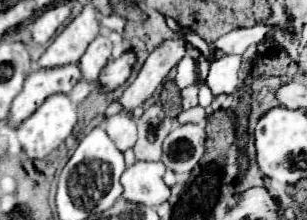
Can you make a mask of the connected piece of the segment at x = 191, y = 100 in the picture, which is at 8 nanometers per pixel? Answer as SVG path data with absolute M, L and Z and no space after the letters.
M195 82L195 84L191 84L191 86L187 86L187 88L181 90L181 100L183 100L185 110L197 106L197 92L199 92L199 86L201 86L201 84Z

